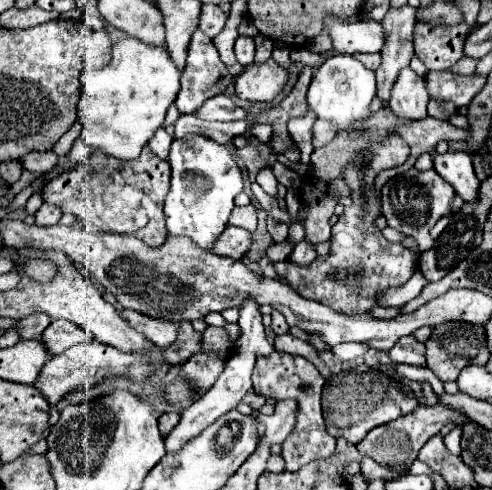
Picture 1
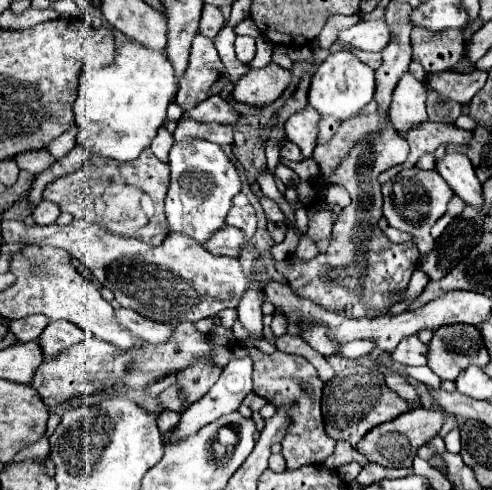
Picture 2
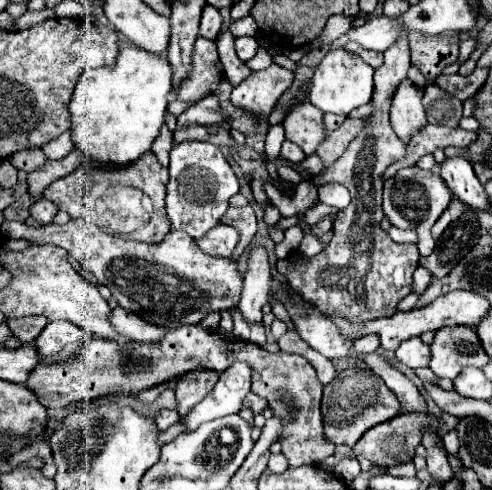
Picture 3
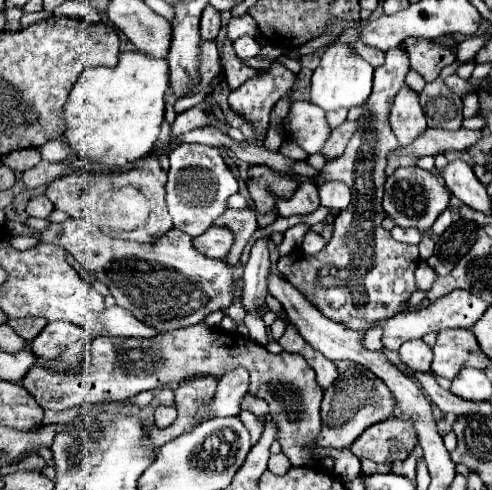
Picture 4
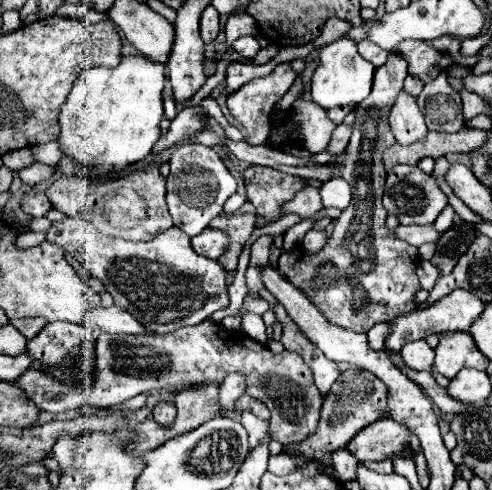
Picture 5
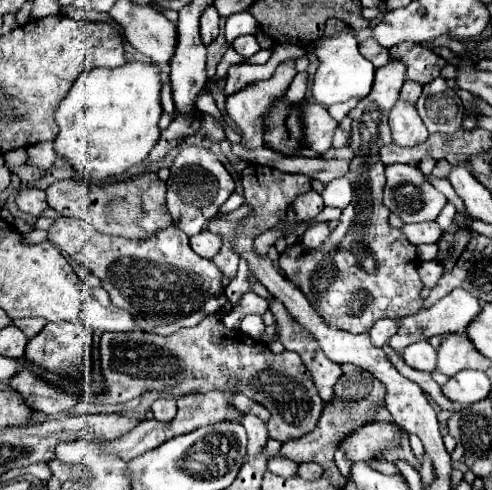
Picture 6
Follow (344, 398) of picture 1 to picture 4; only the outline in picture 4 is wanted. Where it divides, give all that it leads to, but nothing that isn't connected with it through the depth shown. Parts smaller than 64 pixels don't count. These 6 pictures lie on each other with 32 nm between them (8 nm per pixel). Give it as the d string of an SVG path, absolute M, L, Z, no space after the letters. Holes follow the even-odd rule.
M348 368L324 392L320 416L322 416L322 430L316 436L314 444L320 448L348 448L352 440L356 440L356 434L364 432L364 428L392 416L392 396L386 384L372 372Z

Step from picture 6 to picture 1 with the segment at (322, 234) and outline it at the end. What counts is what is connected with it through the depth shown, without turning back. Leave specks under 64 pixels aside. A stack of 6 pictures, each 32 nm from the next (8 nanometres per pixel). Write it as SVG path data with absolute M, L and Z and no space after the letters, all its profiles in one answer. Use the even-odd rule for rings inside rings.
M302 240L302 242L296 244L296 248L294 248L294 252L290 254L290 258L292 258L292 262L296 262L296 264L300 264L300 266L310 264L310 262L314 262L314 258L316 258L316 248L314 248L314 244Z

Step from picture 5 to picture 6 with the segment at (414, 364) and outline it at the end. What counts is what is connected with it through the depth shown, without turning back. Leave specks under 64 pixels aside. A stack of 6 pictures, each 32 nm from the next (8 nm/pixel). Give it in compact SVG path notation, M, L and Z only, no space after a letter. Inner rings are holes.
M416 342L410 344L402 352L404 360L408 366L414 370L424 370L424 372L434 372L436 370L436 348L432 348L428 342Z

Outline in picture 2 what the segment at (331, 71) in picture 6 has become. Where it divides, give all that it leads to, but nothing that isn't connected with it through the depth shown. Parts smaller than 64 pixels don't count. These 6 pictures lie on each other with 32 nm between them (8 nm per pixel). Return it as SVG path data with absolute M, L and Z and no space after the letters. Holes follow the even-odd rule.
M338 50L332 52L314 72L308 92L308 102L322 116L338 116L340 120L348 120L356 116L362 106L366 106L374 96L374 70L360 62L352 52Z

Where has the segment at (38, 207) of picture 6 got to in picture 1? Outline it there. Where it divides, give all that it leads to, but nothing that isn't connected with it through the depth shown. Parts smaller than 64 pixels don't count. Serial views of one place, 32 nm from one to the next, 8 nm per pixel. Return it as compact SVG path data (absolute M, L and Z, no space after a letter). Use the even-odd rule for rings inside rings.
M42 202L42 206L36 210L34 218L36 218L36 224L38 226L52 226L52 224L58 224L62 212L60 208L56 208L54 204L48 204L48 202Z

